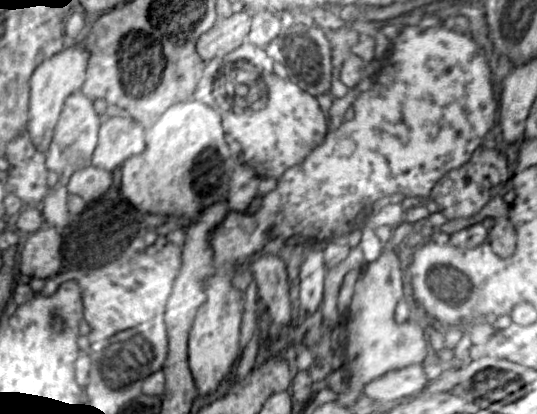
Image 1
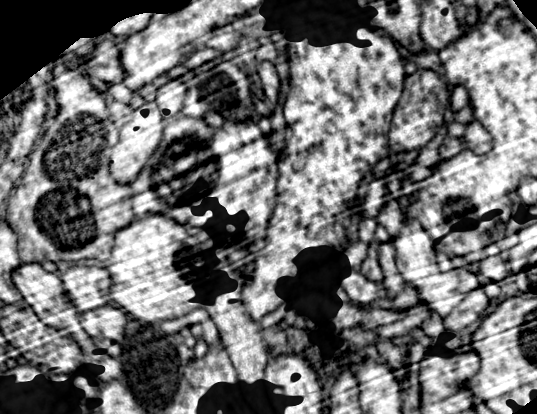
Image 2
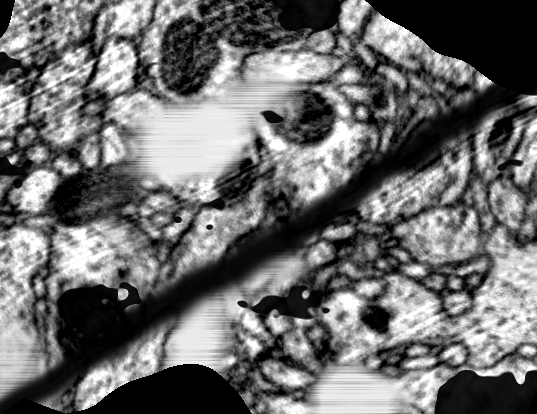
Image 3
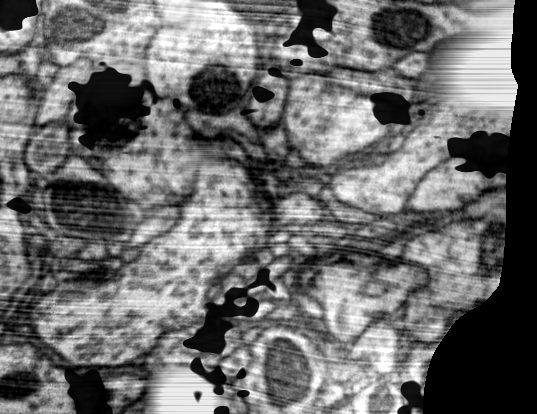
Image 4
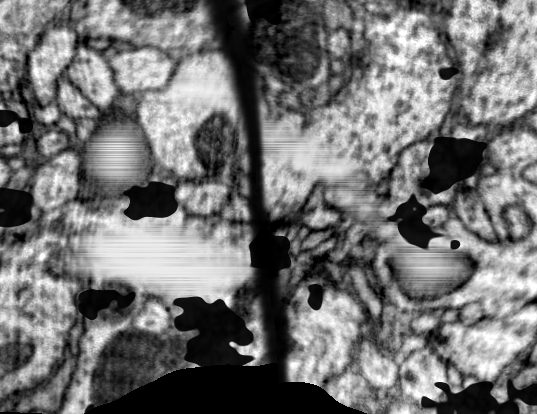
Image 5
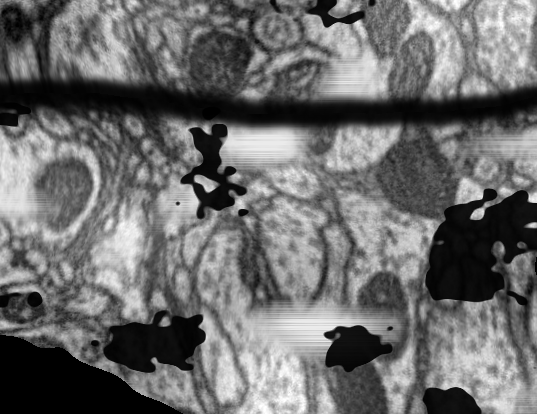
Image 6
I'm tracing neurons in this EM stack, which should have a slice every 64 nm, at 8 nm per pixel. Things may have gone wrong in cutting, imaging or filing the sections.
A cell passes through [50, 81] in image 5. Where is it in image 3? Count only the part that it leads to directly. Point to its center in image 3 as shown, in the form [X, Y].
[128, 15]

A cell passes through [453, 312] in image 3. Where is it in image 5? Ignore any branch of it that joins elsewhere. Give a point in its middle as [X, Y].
[468, 207]

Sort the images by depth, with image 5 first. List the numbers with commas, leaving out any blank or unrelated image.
5, 4, 6, 1, 2, 3

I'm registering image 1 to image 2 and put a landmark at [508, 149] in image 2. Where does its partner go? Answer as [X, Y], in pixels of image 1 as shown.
[525, 269]

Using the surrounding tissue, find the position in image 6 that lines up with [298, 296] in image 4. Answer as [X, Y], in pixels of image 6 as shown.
[124, 195]

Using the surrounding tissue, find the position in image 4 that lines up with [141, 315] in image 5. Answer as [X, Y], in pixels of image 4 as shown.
[409, 53]

